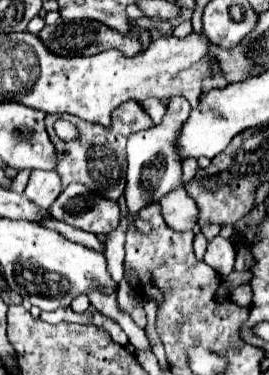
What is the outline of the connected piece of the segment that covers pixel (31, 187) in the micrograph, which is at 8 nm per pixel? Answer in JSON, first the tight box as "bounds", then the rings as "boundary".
{"bounds":[24,170,62,208],"boundary":[[[50,170],[50,172],[32,172],[24,194],[28,200],[34,200],[34,204],[38,204],[40,208],[50,208],[50,204],[58,198],[60,192],[62,192],[60,176],[54,170]]]}

